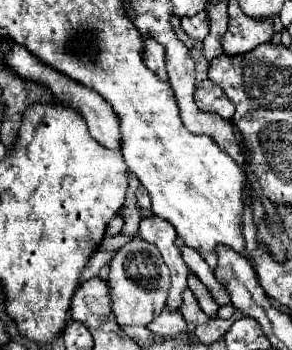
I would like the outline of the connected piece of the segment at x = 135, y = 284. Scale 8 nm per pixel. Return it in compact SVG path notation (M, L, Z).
M134 237L114 253L106 283L110 289L110 303L116 321L120 325L148 325L162 311L162 305L166 305L170 275L158 249L154 249L154 245L150 245L148 241Z

